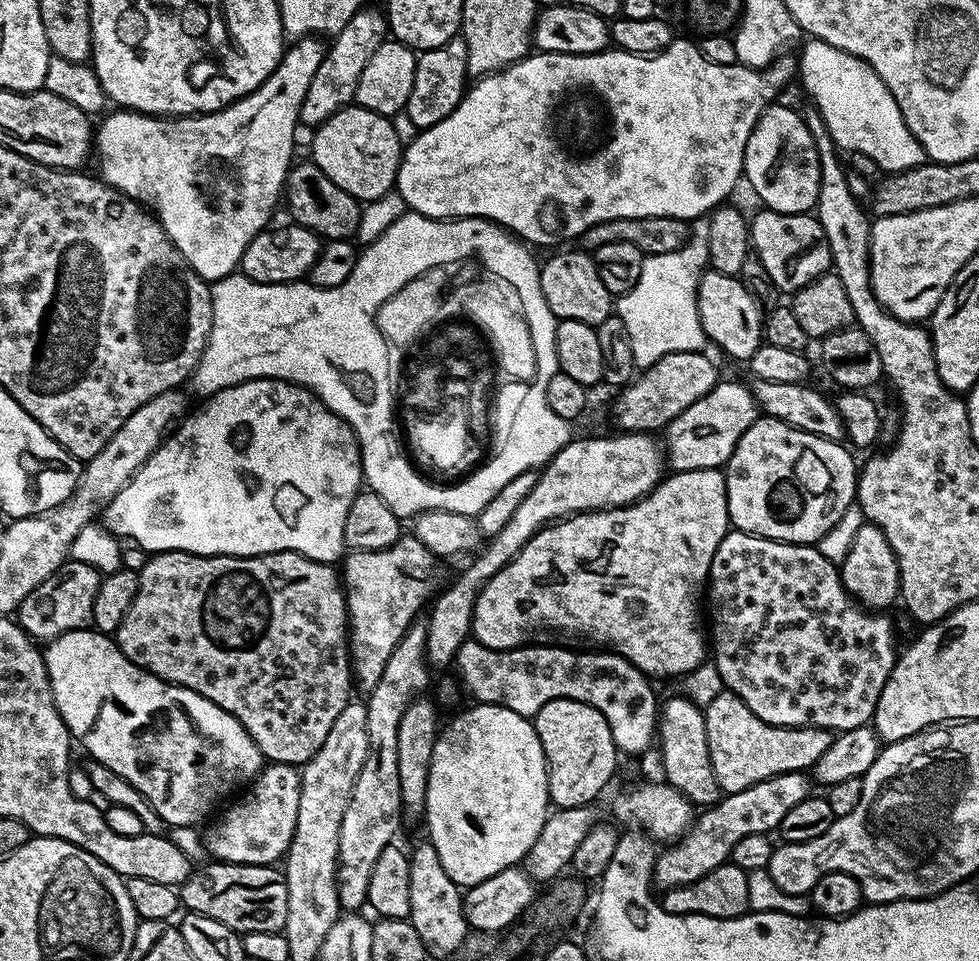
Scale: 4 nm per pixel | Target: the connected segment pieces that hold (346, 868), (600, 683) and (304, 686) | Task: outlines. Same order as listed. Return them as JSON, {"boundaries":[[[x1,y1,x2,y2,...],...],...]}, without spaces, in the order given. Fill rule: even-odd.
{"boundaries":[[[413,622,398,642,394,654,386,658,386,670,382,670,382,678,378,678,378,686,374,686,374,690,366,696,368,707,366,733,369,735,369,753,366,754,366,762,363,763,361,773,354,782,349,805,341,822,341,833,338,835,339,864,336,886,341,909,360,910,365,907,374,862,378,860,378,854,397,839,396,831,400,828,400,820,402,821,402,805,398,790,398,724,402,722,402,713,406,710,406,706,410,706,410,702,423,693,420,691,428,684,428,672,430,673,430,665,426,654,426,627,423,623]],[[475,638,460,647,454,661,454,669,460,675,464,688,473,697,473,701,482,704,504,704,514,714,534,718,542,706,551,700,577,700,594,706,606,718,610,734,621,753,629,752,636,756,648,747,653,747,658,736,658,700,652,693,649,677,637,670,634,665,618,653,611,650,584,650,588,652,571,652,568,646,552,644,525,644,522,648,494,650,482,646]],[[158,552,148,558,144,565,139,565,138,571,138,594,134,594,134,602,130,605,130,610,126,610,122,626,118,626,114,634,122,654,126,654,132,664,145,668,147,672,153,672,159,680,194,690,202,694,202,698,210,698,214,706,222,706,226,714,242,722,246,734,254,738,265,761,303,766,314,758,326,740,330,728,337,721,338,714,348,705,351,692,354,692,350,663,348,601,337,569,333,565,311,560,297,552,268,552,264,556,195,556,192,552]]]}

